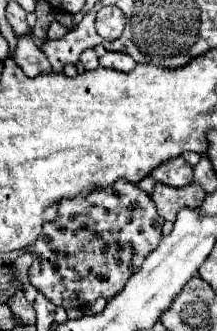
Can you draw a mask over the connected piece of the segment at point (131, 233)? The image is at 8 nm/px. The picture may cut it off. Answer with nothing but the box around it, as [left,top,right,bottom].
[29,179,165,309]

